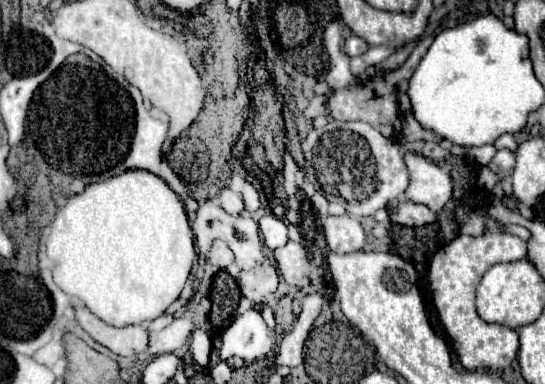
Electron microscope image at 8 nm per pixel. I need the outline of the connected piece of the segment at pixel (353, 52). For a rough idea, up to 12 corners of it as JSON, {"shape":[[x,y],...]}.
{"shape":[[349,36],[345,52],[361,56],[369,50],[369,44],[359,36]]}

